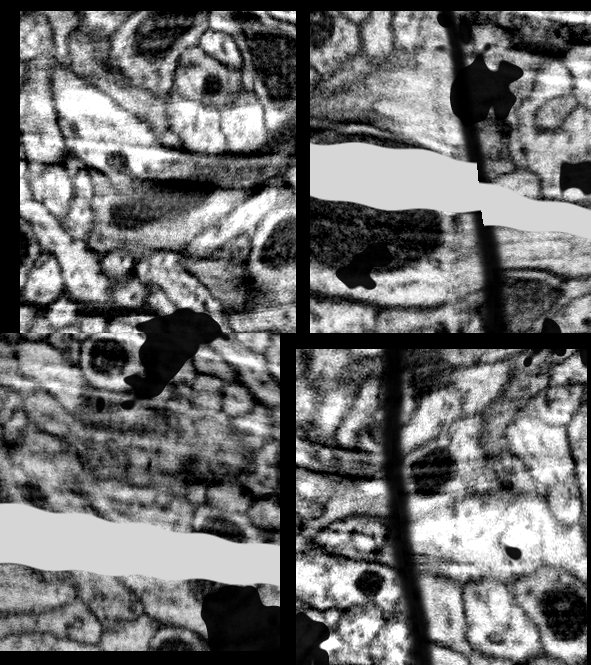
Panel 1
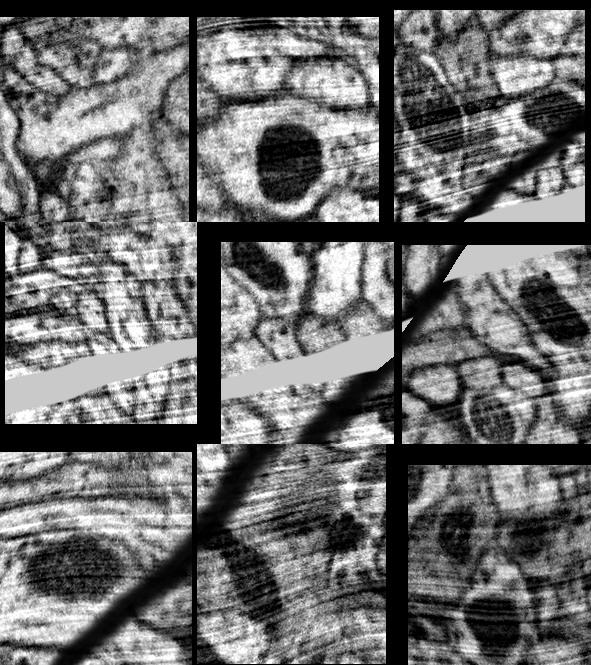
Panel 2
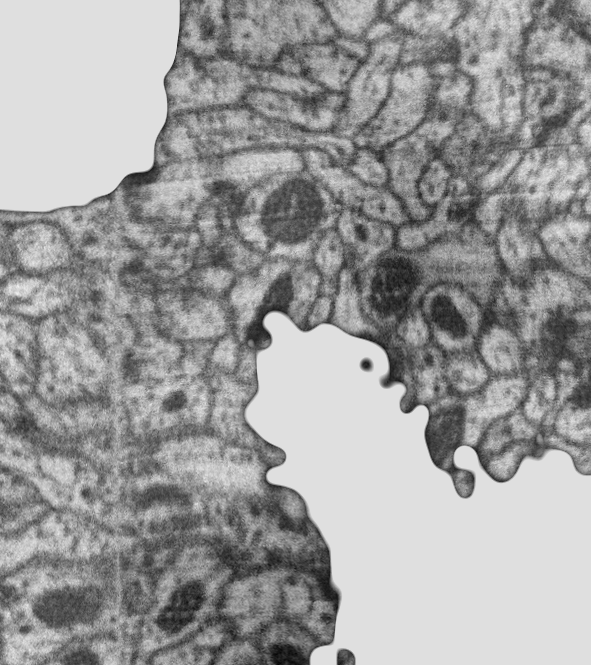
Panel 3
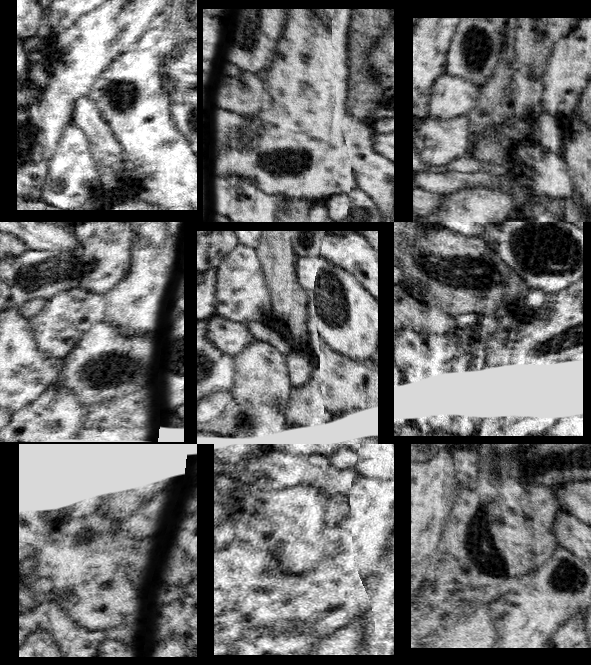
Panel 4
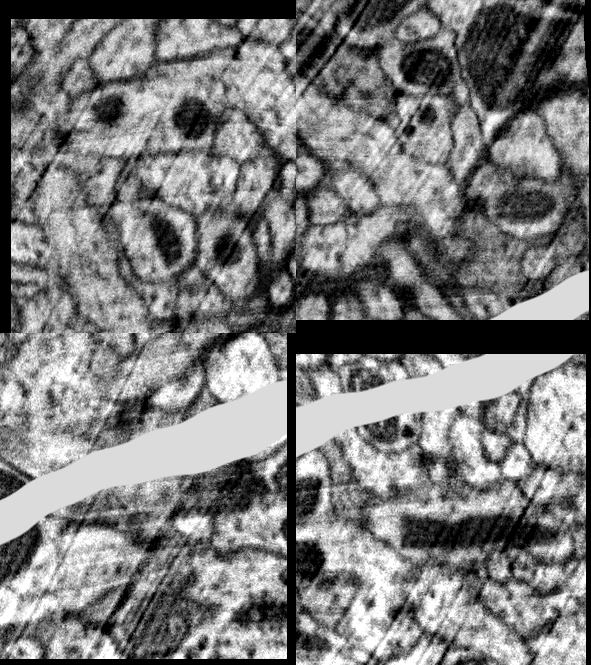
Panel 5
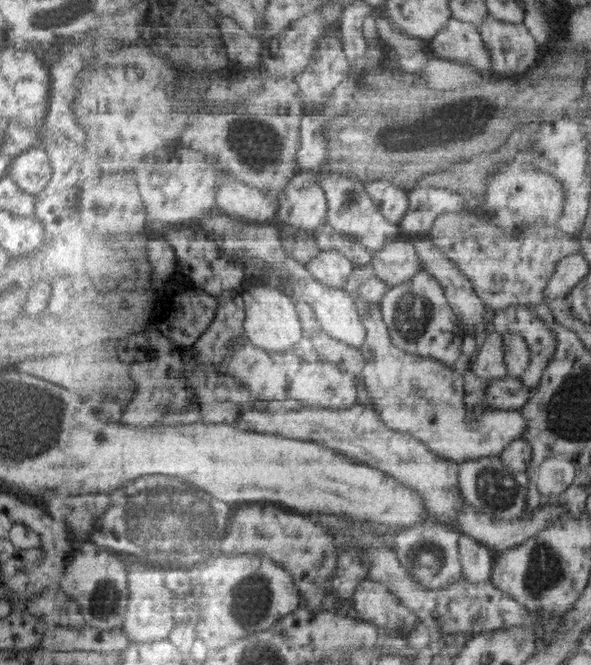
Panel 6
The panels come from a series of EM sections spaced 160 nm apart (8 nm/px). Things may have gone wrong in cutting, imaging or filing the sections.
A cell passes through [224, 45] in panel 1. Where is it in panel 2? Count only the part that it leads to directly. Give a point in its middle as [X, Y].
[514, 77]

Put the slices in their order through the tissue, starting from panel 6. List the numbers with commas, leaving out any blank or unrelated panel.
6, 1, 5, 2, 4, 3

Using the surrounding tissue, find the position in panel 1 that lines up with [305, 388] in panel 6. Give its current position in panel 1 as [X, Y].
[5, 437]

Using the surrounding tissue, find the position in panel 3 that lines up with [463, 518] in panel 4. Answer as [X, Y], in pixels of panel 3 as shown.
[173, 481]

